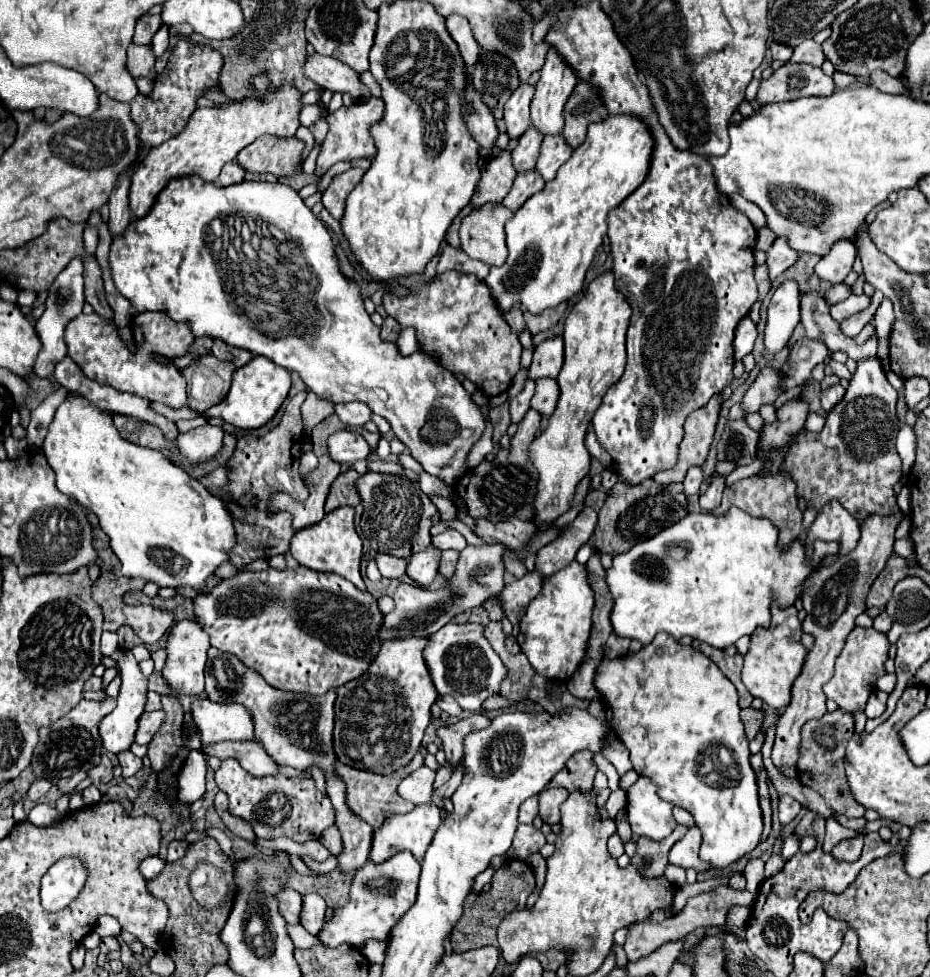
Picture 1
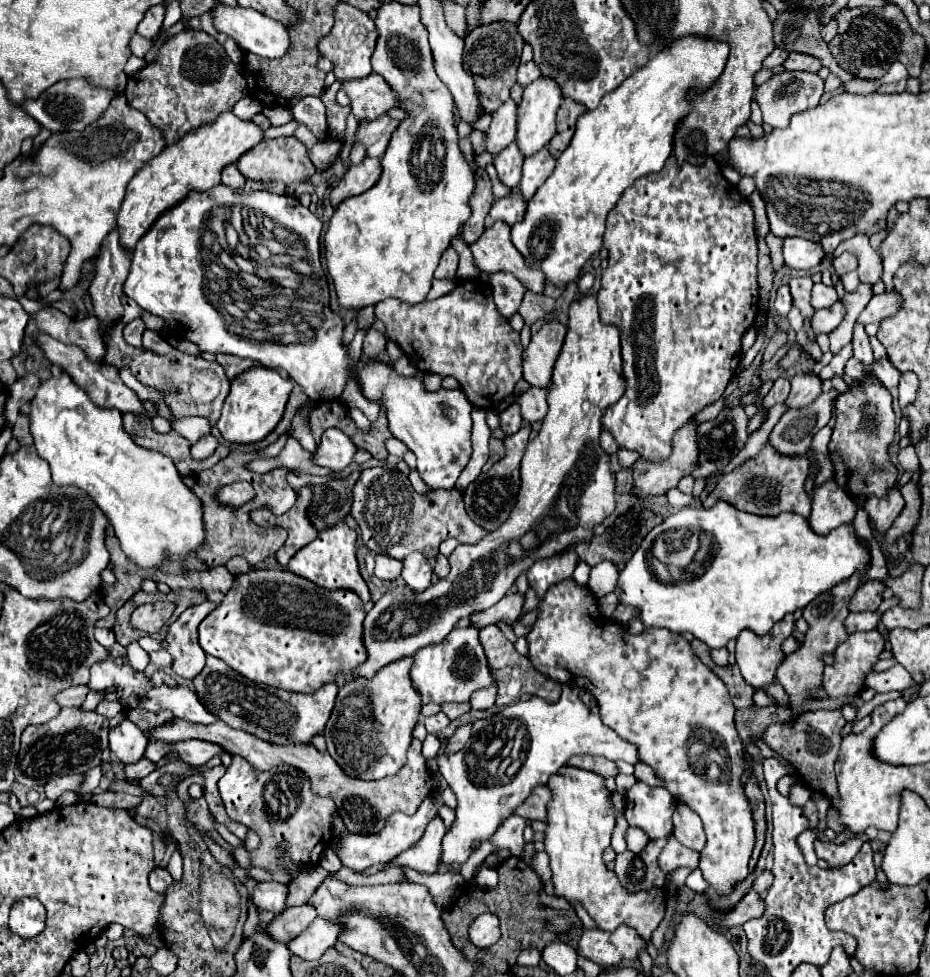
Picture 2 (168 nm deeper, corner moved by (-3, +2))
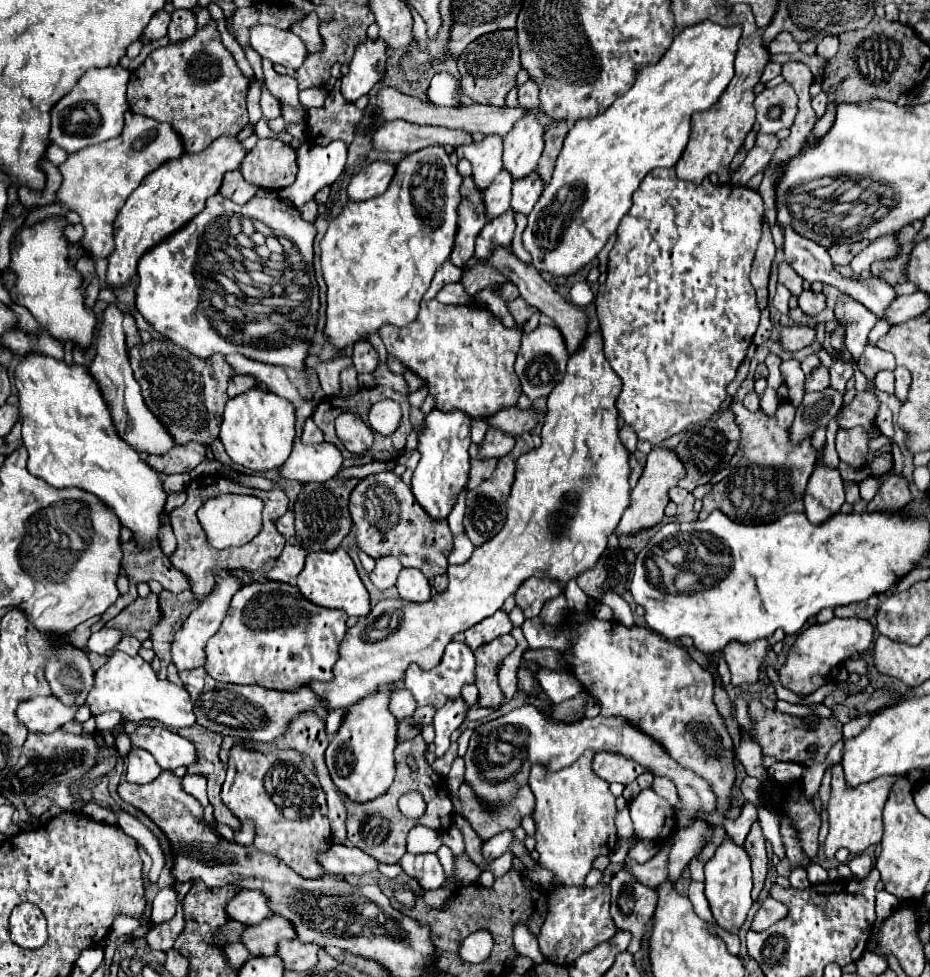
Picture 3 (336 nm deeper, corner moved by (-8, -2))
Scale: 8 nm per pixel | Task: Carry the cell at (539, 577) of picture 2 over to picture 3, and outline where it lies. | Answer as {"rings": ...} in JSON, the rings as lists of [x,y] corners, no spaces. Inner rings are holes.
{"rings":[[[531,577],[523,581],[523,585],[515,593],[515,605],[521,607],[525,619],[537,617],[541,607],[549,601],[561,595],[561,589],[555,585],[555,581],[549,579],[537,579]]]}

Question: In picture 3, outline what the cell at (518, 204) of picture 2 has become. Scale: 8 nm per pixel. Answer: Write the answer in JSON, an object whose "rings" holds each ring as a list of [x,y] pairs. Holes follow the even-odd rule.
{"rings":[[[513,211],[503,213],[501,217],[493,219],[491,223],[487,223],[481,233],[477,235],[477,243],[475,243],[475,259],[487,259],[497,247],[509,247],[511,239],[513,239],[513,231],[515,231],[515,219],[513,219]]]}

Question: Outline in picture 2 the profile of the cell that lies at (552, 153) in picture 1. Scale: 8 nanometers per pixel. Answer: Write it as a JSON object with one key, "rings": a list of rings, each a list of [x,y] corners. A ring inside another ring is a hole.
{"rings":[[[548,147],[540,149],[540,153],[534,153],[532,157],[528,157],[524,161],[524,169],[522,169],[522,181],[518,185],[518,189],[522,191],[522,195],[526,199],[530,199],[538,187],[552,175],[556,167],[556,159],[548,153]]]}

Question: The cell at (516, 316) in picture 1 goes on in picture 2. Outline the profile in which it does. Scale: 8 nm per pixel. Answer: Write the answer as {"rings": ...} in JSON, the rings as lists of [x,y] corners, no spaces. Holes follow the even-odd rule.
{"rings":[[[492,273],[490,275],[490,285],[494,291],[494,301],[498,311],[510,319],[522,303],[522,297],[526,293],[524,285],[520,285],[520,281],[516,281],[516,277],[512,277],[512,273]]]}

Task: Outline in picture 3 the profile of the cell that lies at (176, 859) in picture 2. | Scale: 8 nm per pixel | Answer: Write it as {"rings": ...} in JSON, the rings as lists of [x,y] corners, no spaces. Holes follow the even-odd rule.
{"rings":[[[181,905],[177,907],[177,915],[163,925],[153,925],[147,933],[147,943],[153,951],[169,951],[175,943],[175,939],[179,937],[179,933],[185,927],[185,919],[183,919],[183,909]]]}

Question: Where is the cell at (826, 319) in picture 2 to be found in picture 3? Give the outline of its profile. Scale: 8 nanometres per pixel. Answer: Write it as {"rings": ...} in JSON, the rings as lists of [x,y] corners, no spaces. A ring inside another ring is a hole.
{"rings":[[[793,325],[793,327],[783,327],[779,333],[779,341],[781,341],[781,349],[795,353],[807,345],[811,345],[811,341],[815,339],[815,329],[805,327],[805,325]]]}

